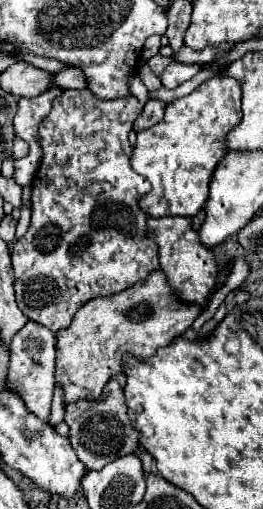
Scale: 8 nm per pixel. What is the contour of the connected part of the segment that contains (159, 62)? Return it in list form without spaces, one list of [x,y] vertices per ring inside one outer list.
[[[156,54],[156,56],[152,56],[146,64],[150,66],[150,70],[152,70],[156,76],[160,76],[170,62],[172,62],[172,58],[166,58],[166,56],[162,56],[162,54]]]

